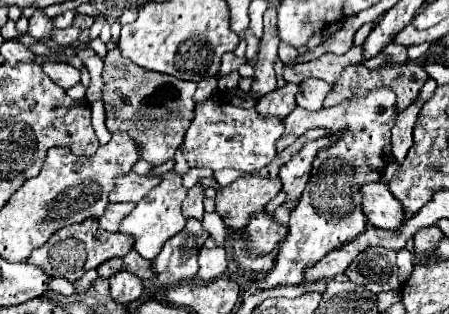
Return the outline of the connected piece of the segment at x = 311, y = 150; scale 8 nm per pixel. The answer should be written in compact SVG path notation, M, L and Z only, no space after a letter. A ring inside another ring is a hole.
M324 135L322 139L316 141L308 141L288 163L284 163L280 167L280 179L282 179L282 191L288 193L288 201L298 199L310 179L310 169L312 169L312 161L314 157L322 151L332 147L336 141L340 139L340 135Z

